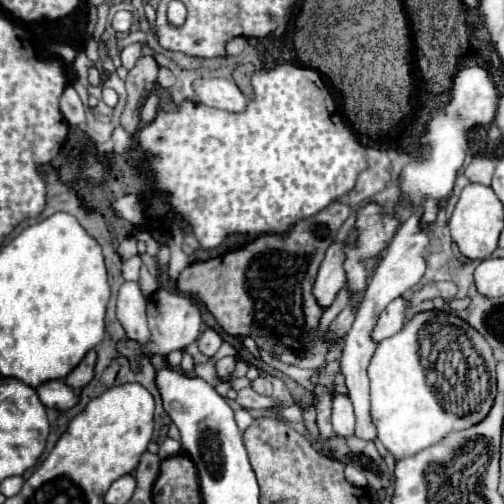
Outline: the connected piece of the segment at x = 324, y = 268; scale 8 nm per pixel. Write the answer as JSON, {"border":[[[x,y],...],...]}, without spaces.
{"border":[[[334,242],[328,248],[328,252],[326,252],[322,264],[320,264],[312,294],[316,296],[316,300],[322,308],[328,308],[334,302],[336,294],[342,290],[342,286],[346,282],[344,272],[342,272],[342,260],[344,260],[342,248],[344,248],[342,244]]]}

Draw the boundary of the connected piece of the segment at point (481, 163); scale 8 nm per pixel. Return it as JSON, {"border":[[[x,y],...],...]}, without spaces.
{"border":[[[476,154],[470,164],[464,168],[464,174],[470,182],[478,182],[484,186],[490,186],[490,180],[494,176],[494,168],[496,168],[496,160],[494,158],[486,158]]]}

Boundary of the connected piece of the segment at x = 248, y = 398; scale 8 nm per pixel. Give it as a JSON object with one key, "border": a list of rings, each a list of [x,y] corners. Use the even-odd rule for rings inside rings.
{"border":[[[252,388],[240,390],[236,402],[238,402],[242,408],[246,408],[246,410],[250,410],[250,408],[282,408],[276,400],[266,398],[266,396],[260,396],[260,394],[256,394]]]}

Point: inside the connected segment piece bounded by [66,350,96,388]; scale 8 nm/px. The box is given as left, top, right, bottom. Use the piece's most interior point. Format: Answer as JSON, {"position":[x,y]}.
{"position":[81,375]}

